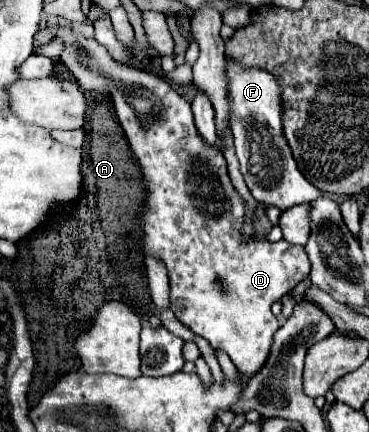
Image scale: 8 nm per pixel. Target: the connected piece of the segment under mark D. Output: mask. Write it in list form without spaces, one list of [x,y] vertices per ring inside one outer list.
[[[58,25],[54,39],[64,39],[66,47],[58,61],[76,77],[76,83],[86,93],[102,93],[110,99],[114,113],[124,129],[124,135],[140,161],[146,179],[146,209],[144,209],[144,251],[164,261],[168,269],[170,285],[170,305],[176,317],[188,325],[196,335],[202,335],[214,349],[222,349],[234,361],[244,377],[256,375],[270,355],[272,337],[276,333],[278,319],[272,315],[270,305],[280,301],[288,291],[292,291],[302,279],[308,277],[310,263],[302,245],[292,245],[284,239],[268,243],[262,239],[270,231],[268,219],[264,215],[264,205],[256,211],[256,233],[250,243],[240,243],[240,231],[244,223],[244,201],[234,189],[228,171],[224,167],[224,157],[216,147],[204,147],[196,135],[196,125],[192,119],[190,103],[178,95],[162,79],[116,63],[108,49],[100,45],[94,37],[80,37],[68,25]]]

